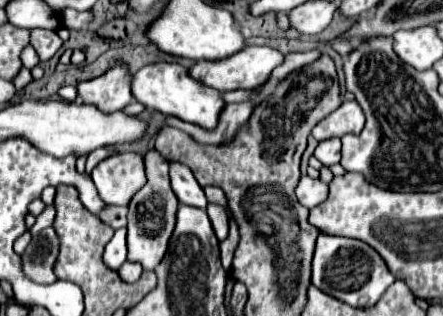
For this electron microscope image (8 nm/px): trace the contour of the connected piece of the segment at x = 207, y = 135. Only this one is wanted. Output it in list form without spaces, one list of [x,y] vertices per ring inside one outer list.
[[[241,102],[241,104],[227,104],[221,118],[219,118],[219,124],[215,130],[205,130],[201,126],[195,126],[195,124],[189,124],[189,122],[181,122],[179,118],[169,118],[167,124],[169,126],[177,126],[179,130],[187,132],[189,136],[193,136],[199,144],[213,144],[213,146],[229,146],[237,132],[247,124],[251,116],[251,104],[247,102]]]

